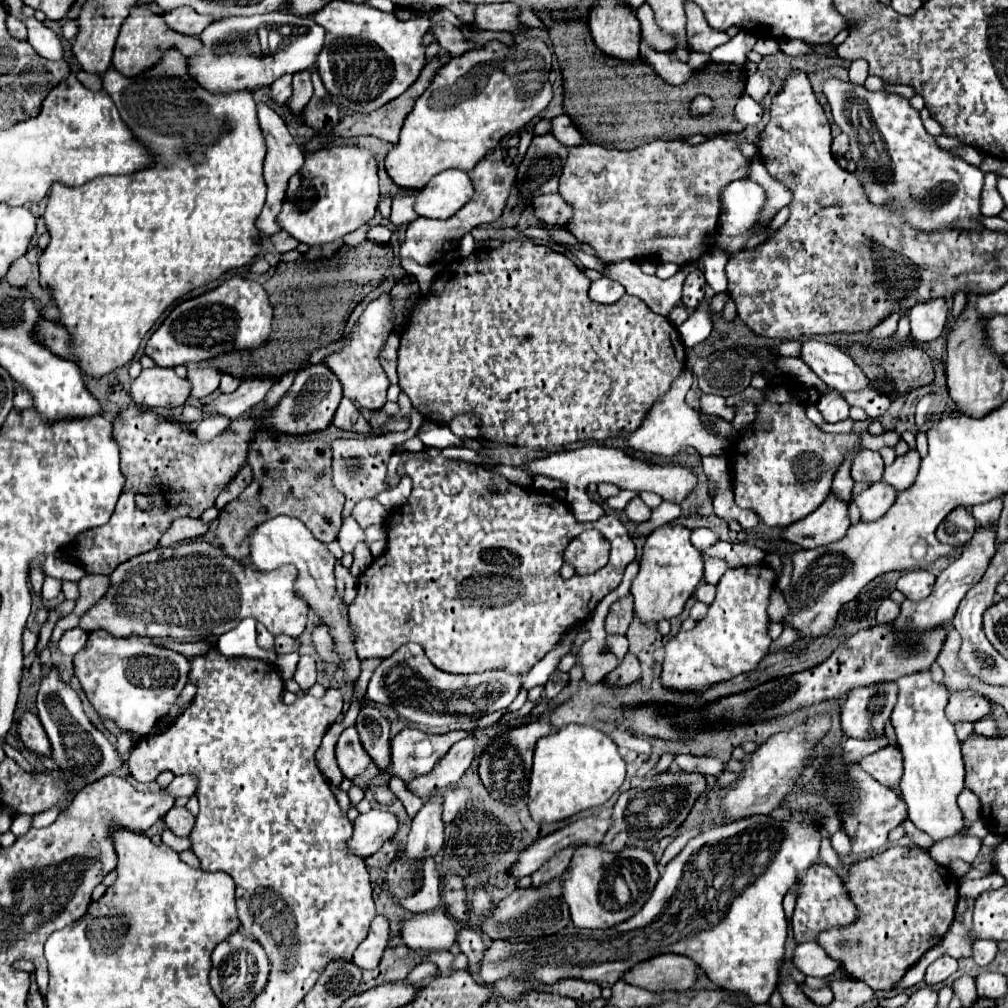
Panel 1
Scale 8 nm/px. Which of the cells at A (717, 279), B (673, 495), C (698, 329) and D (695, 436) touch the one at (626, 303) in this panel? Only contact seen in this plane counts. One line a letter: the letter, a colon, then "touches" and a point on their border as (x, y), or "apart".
A: apart
B: touches (594, 441)
C: touches (680, 337)
D: touches (651, 408)

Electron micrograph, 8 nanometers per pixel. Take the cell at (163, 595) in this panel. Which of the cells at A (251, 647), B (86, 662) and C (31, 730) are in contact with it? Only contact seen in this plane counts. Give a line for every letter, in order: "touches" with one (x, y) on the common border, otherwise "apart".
A: touches (238, 623)
B: touches (106, 631)
C: apart

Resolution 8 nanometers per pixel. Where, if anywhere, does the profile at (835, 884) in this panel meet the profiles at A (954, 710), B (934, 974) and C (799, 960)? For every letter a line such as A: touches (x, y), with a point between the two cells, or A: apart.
A: apart
B: apart
C: touches (807, 942)

